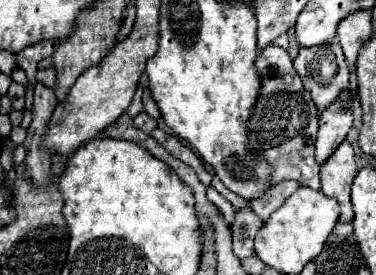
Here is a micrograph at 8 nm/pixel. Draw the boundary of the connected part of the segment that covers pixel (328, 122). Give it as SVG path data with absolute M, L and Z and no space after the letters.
M344 90L332 106L328 106L320 116L320 130L316 138L316 162L322 166L328 156L344 142L352 126L352 102Z

